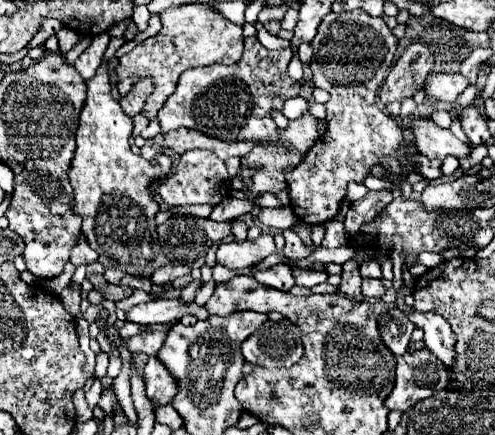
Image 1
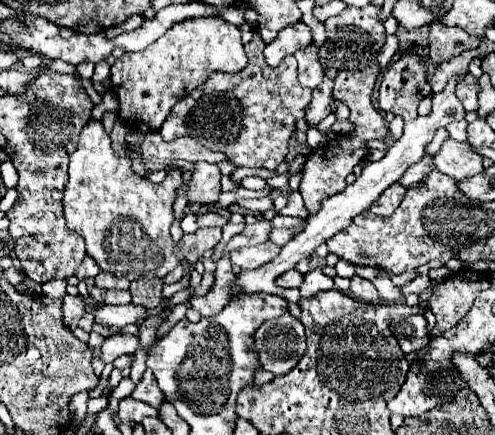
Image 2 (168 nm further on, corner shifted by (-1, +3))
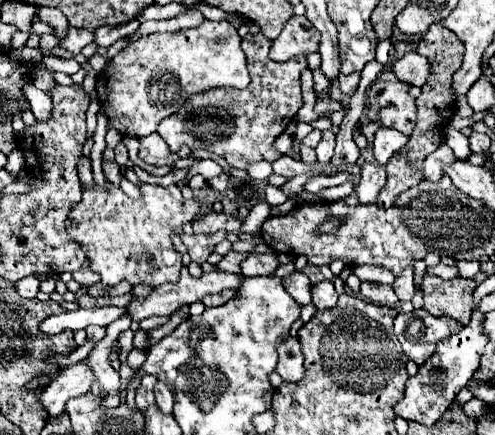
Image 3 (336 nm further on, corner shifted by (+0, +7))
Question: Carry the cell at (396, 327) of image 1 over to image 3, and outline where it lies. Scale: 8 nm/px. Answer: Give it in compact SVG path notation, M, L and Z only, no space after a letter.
M424 309L400 313L394 319L394 333L402 345L404 355L418 367L436 353L438 341L458 333L462 325L452 317L434 317Z

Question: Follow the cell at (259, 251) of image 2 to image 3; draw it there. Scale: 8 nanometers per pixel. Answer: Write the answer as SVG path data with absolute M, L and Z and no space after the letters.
M272 251L264 253L264 255L250 255L244 263L242 263L242 273L246 277L256 277L256 275L272 275L278 269L278 261L276 255Z

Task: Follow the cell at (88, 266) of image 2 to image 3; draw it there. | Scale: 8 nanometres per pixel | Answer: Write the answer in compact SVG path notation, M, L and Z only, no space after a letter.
M86 261L86 263L82 265L82 269L74 273L74 281L78 281L82 287L90 287L90 285L94 285L94 283L100 281L100 279L98 279L98 275L90 269L90 263Z

